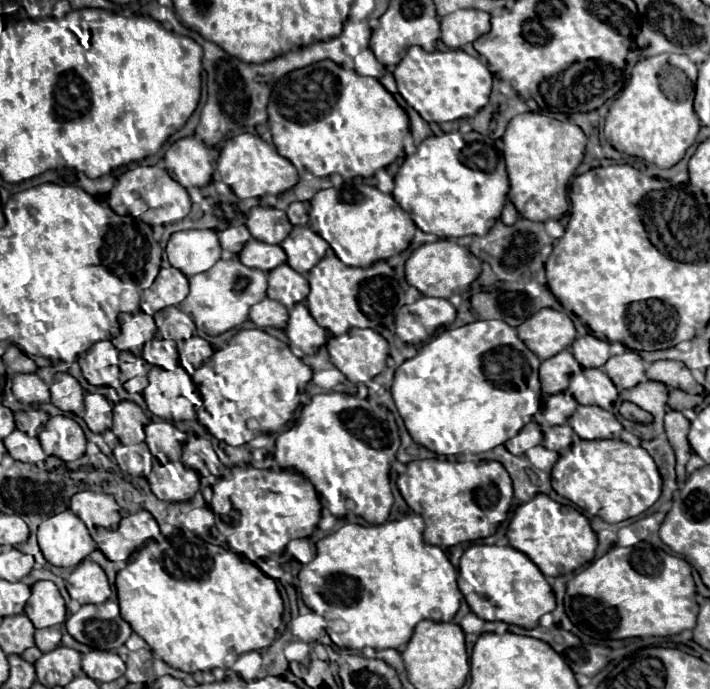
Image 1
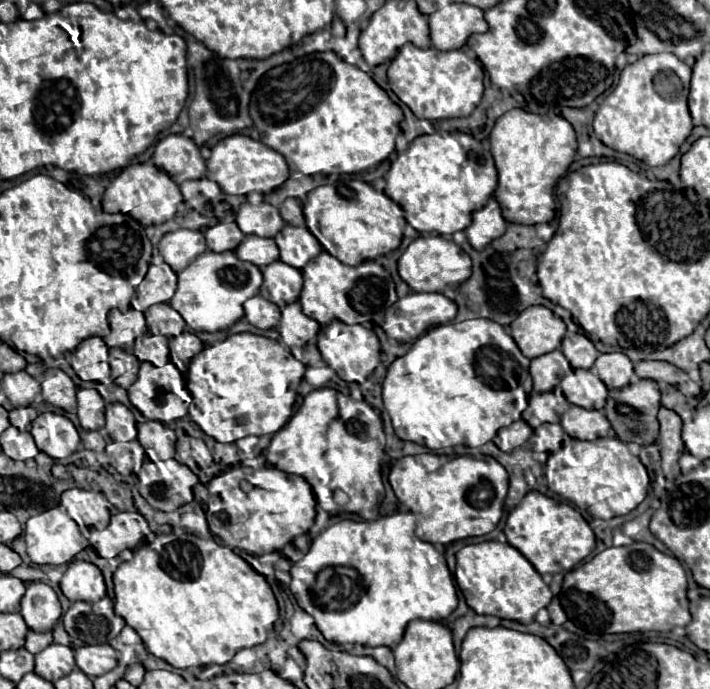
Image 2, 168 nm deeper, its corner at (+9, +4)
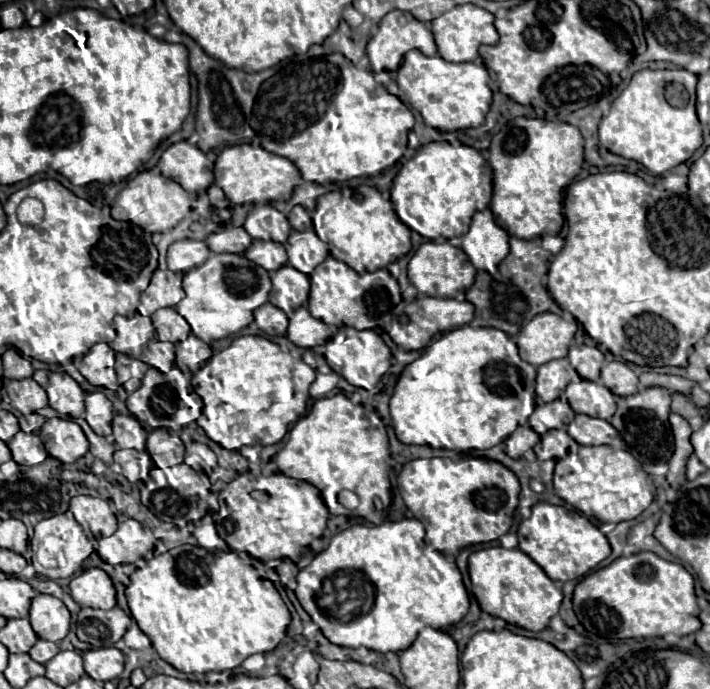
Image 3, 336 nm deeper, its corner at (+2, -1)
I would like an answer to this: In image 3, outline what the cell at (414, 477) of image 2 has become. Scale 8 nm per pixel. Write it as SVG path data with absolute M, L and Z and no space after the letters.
M456 455L453 458L412 460L404 464L402 472L398 474L398 488L407 509L404 518L418 518L426 528L426 544L448 556L456 556L466 546L492 542L506 534L512 526L512 516L518 506L520 494L516 474L500 462L472 456Z

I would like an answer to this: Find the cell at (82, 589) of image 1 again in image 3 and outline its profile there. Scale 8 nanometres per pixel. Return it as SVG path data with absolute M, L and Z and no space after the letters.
M86 568L82 574L72 578L70 594L80 608L88 606L108 610L116 606L116 590L112 580L100 568Z

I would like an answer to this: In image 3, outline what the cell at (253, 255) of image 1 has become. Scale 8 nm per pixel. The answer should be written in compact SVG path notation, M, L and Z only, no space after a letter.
M252 240L252 246L244 252L248 260L262 266L264 270L278 270L288 262L286 250L280 242L264 242L264 240Z

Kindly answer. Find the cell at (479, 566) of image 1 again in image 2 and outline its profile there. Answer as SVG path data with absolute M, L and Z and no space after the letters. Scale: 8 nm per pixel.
M483 541L465 545L457 553L455 579L465 595L467 605L479 615L495 615L499 619L513 619L523 625L531 623L539 609L551 603L551 589L535 567L509 543Z

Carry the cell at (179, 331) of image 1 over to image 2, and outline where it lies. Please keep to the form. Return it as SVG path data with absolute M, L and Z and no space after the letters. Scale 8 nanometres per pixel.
M159 303L145 311L145 319L150 333L175 337L185 329L183 317L173 311L167 303Z

